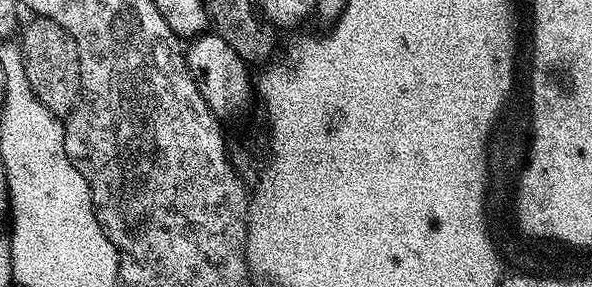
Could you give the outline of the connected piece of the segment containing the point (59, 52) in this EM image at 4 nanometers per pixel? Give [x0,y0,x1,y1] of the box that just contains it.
[18,16,80,119]

